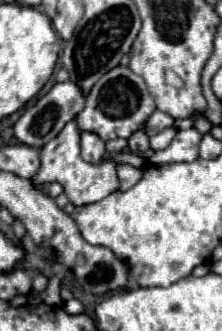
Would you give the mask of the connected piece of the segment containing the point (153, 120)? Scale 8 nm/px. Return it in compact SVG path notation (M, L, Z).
M155 111L149 119L147 119L147 123L145 123L145 133L149 135L149 137L153 137L153 135L157 135L159 131L163 131L163 129L167 129L167 127L171 127L173 125L173 117L171 115L167 115L167 113L163 113L163 111Z

